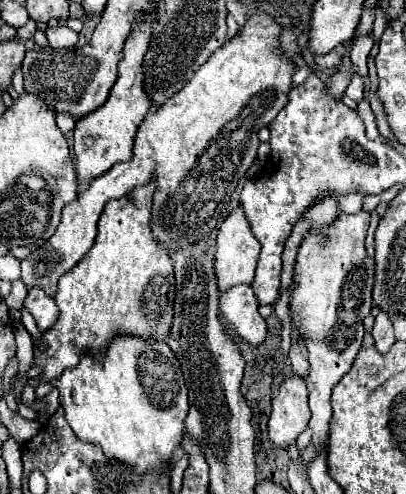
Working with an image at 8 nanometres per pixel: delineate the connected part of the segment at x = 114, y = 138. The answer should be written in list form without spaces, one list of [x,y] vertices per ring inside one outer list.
[[[141,22],[133,28],[133,34],[125,42],[125,56],[123,62],[119,64],[119,78],[111,88],[107,102],[101,108],[85,114],[85,118],[79,118],[75,124],[73,152],[75,152],[75,168],[79,184],[105,174],[113,164],[125,162],[129,160],[129,156],[133,156],[133,142],[137,128],[151,106],[151,100],[143,90],[143,72],[141,72],[143,56],[149,46],[149,36],[151,36],[149,24]]]

